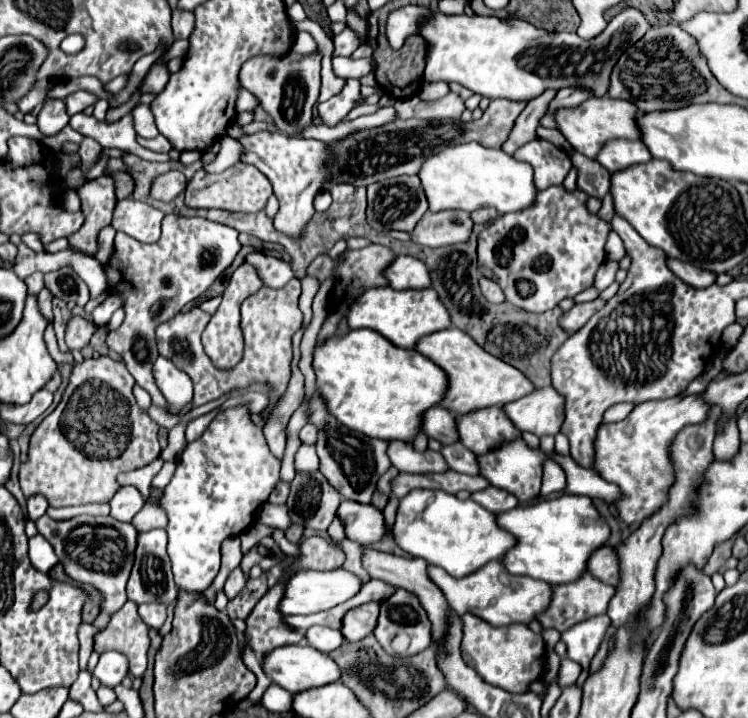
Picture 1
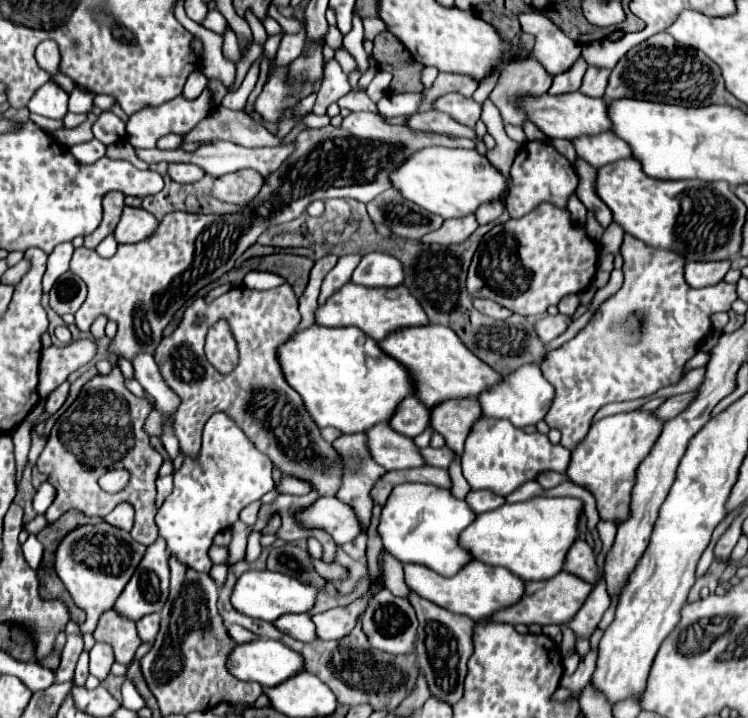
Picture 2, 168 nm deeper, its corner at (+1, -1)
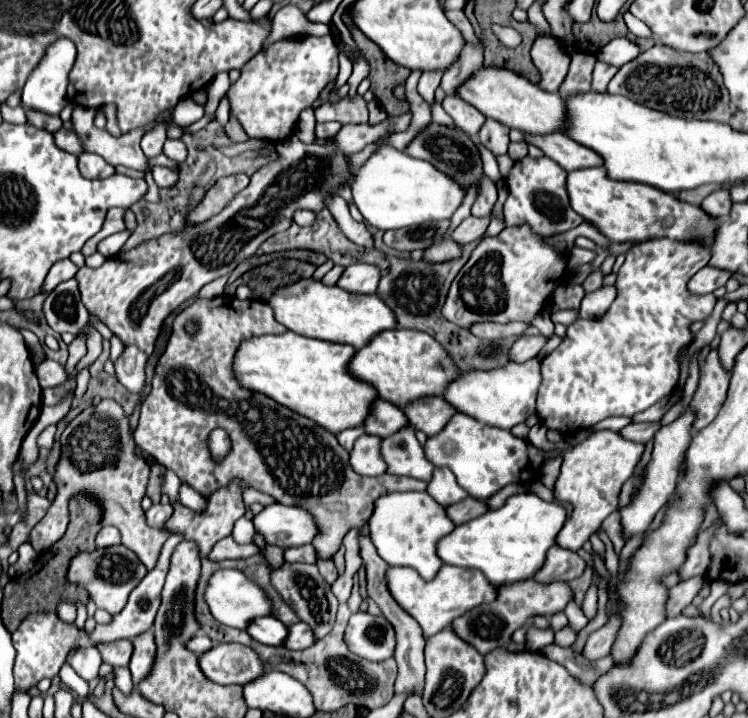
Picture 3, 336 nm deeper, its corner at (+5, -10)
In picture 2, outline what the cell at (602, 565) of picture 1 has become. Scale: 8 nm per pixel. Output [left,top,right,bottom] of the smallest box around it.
[564,539,598,583]

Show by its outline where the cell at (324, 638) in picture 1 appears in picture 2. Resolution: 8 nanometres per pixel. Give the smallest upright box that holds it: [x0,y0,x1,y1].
[274,615,316,643]

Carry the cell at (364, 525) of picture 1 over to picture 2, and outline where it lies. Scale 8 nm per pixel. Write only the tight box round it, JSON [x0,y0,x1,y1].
[294,497,362,545]

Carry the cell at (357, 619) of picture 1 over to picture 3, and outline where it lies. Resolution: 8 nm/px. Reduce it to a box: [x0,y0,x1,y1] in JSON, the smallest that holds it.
[284,622,316,650]

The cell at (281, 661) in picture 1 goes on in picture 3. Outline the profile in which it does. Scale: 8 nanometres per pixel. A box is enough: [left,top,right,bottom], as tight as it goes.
[202,644,264,686]

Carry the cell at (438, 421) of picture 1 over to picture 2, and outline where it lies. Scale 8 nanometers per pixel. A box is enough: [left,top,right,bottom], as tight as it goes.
[388,395,430,439]

